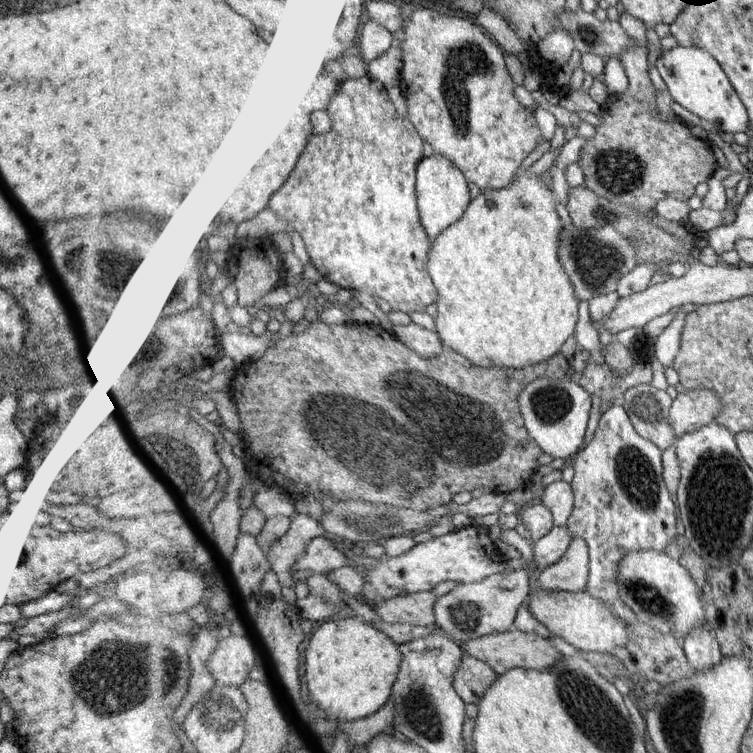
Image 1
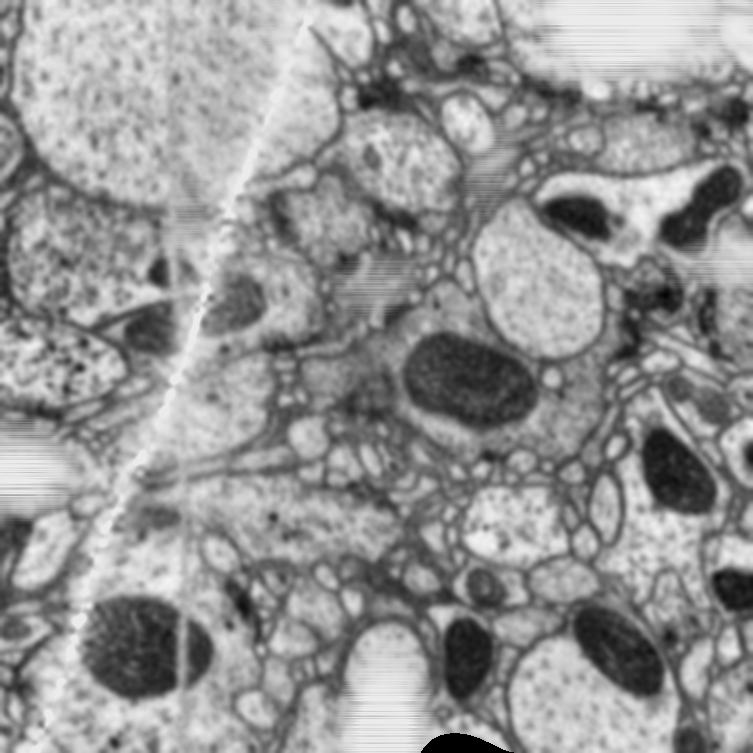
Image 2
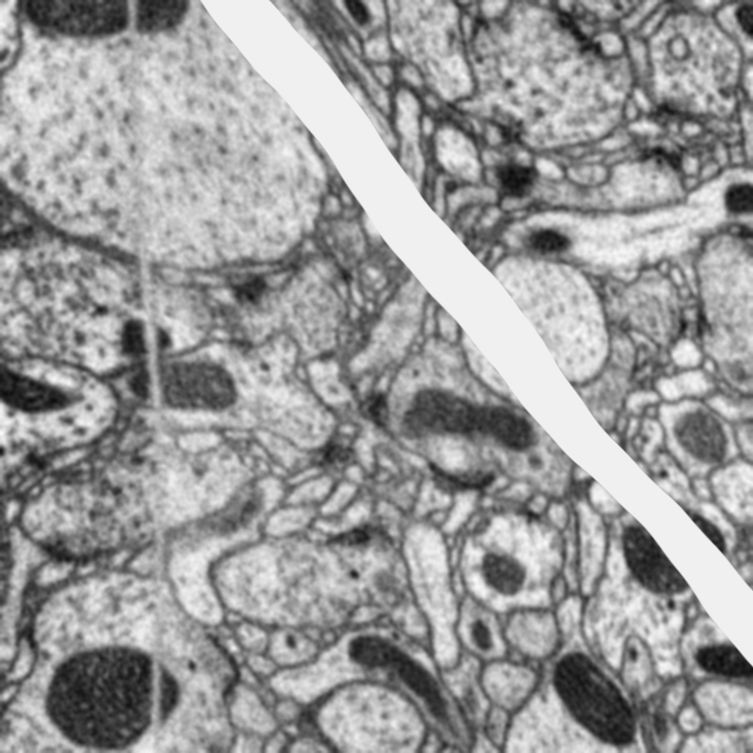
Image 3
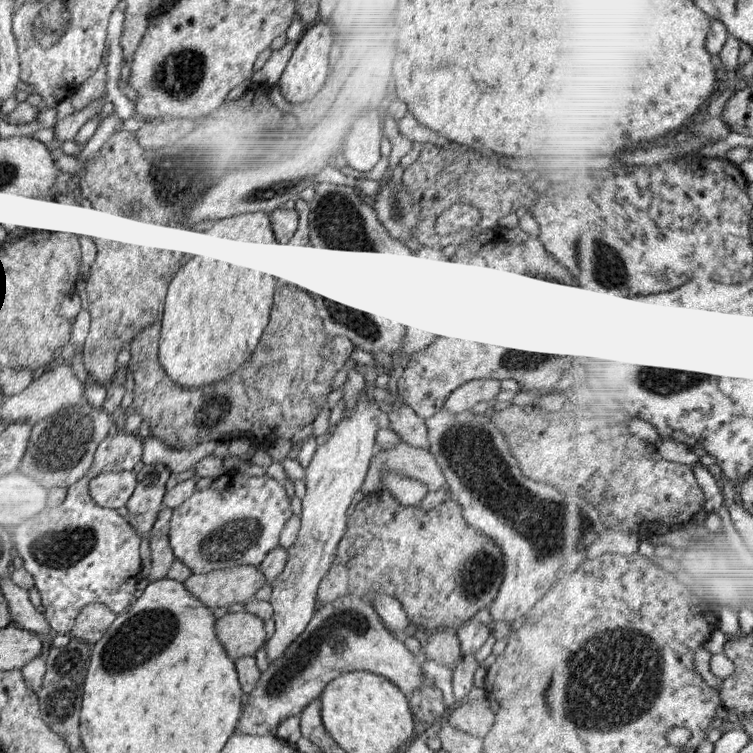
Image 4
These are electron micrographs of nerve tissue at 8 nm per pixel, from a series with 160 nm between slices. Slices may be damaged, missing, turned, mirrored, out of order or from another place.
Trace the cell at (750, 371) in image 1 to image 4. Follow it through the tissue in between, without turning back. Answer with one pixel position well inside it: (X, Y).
(26, 279)

